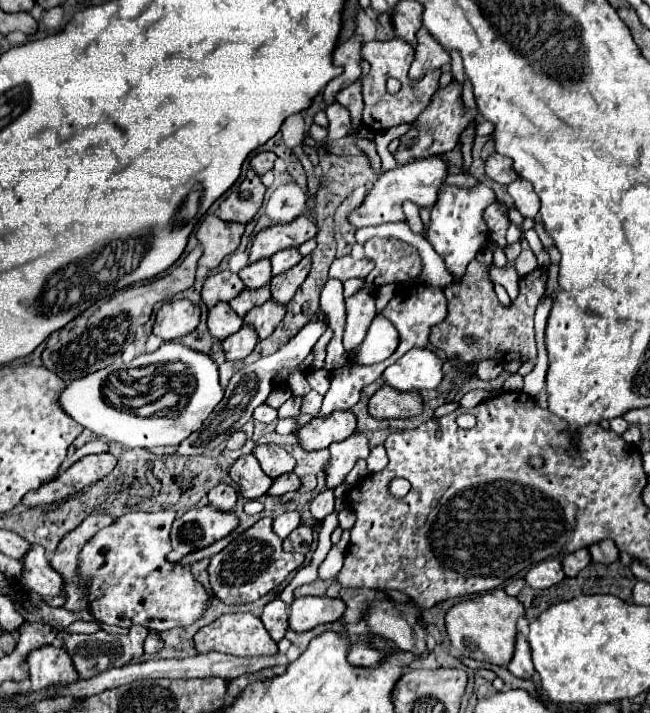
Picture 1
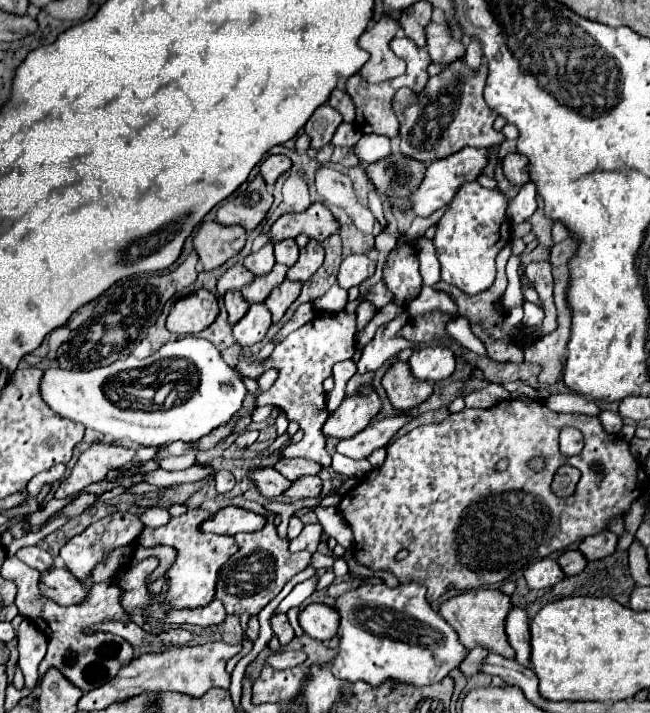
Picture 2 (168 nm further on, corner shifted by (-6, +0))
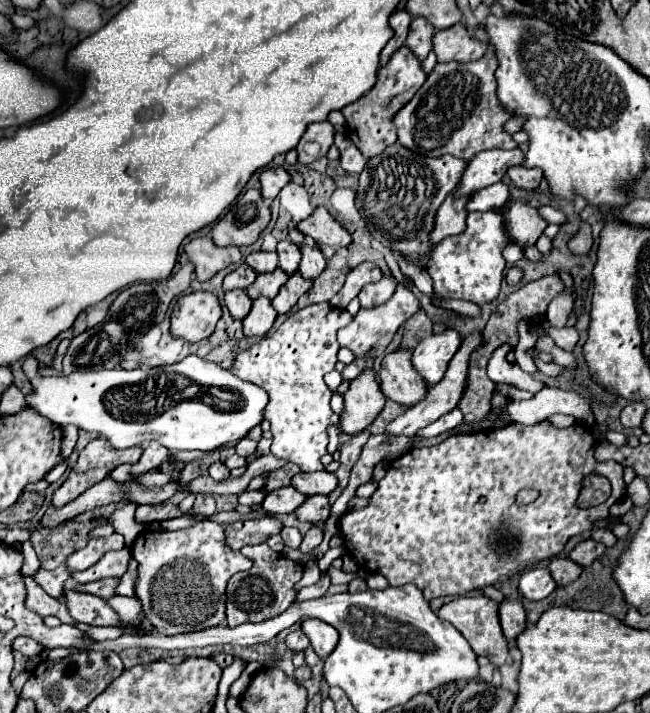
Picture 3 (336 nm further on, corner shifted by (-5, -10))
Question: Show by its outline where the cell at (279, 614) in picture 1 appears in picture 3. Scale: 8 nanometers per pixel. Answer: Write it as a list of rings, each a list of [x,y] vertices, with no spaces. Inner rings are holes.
[[[294,630],[294,632],[290,632],[290,634],[286,636],[286,646],[288,646],[288,650],[292,650],[292,652],[306,650],[306,648],[310,646],[310,640],[304,636],[302,630]]]

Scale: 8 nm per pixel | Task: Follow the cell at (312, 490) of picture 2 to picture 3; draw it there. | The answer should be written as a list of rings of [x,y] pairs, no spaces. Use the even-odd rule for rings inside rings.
[[[308,496],[300,508],[296,508],[296,516],[302,522],[324,522],[330,512],[330,502],[326,496]]]

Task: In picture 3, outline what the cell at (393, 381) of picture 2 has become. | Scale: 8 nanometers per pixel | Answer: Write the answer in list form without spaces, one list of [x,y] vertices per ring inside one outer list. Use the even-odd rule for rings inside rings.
[[[396,350],[384,356],[382,370],[378,374],[384,396],[408,408],[422,402],[424,394],[428,392],[428,384],[416,374],[410,358],[410,352]]]

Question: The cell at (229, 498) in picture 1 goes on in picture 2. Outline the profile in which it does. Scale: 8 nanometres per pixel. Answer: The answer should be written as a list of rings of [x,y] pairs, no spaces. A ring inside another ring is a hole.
[[[219,470],[215,474],[215,482],[217,482],[217,492],[219,494],[225,494],[235,486],[235,478],[233,478],[233,474],[229,470]]]

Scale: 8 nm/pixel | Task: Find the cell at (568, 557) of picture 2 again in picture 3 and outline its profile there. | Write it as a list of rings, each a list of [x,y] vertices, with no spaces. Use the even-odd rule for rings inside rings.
[[[552,558],[548,564],[548,570],[558,586],[566,586],[582,574],[582,568],[576,562],[572,562],[570,558]]]

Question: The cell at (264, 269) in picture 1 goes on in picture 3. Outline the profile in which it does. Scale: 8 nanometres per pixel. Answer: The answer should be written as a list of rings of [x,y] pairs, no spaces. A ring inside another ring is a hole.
[[[254,252],[246,258],[246,264],[258,274],[268,274],[278,268],[278,256],[276,252]]]

